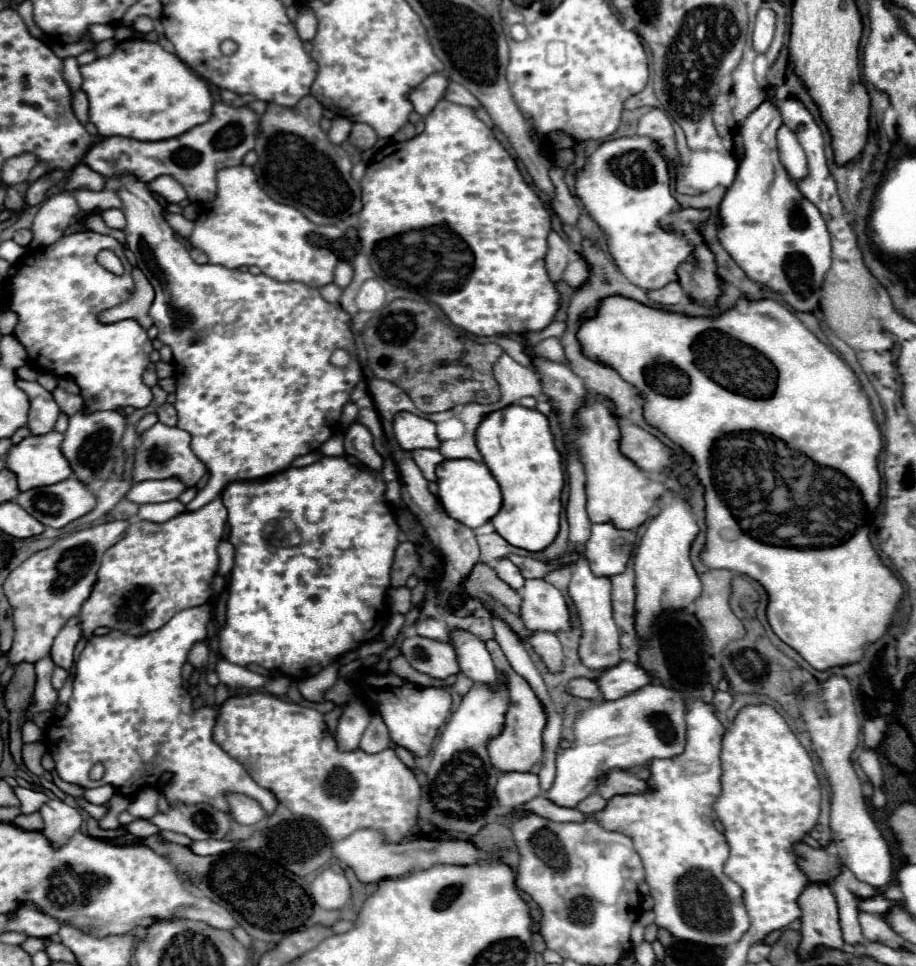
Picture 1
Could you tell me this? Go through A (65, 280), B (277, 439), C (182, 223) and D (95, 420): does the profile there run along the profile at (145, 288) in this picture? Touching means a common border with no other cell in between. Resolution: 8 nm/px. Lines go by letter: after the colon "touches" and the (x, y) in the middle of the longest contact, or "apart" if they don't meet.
A: touches (120, 304)
B: touches (153, 292)
C: apart
D: apart

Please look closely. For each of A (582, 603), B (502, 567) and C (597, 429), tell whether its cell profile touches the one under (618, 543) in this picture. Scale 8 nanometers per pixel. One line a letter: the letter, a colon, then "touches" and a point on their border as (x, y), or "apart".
A: touches (591, 569)
B: apart
C: touches (614, 525)

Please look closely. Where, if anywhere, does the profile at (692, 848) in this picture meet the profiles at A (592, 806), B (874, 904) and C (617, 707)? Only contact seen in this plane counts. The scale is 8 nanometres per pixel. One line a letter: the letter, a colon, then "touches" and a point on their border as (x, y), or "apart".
A: touches (601, 809)
B: apart
C: touches (684, 744)

